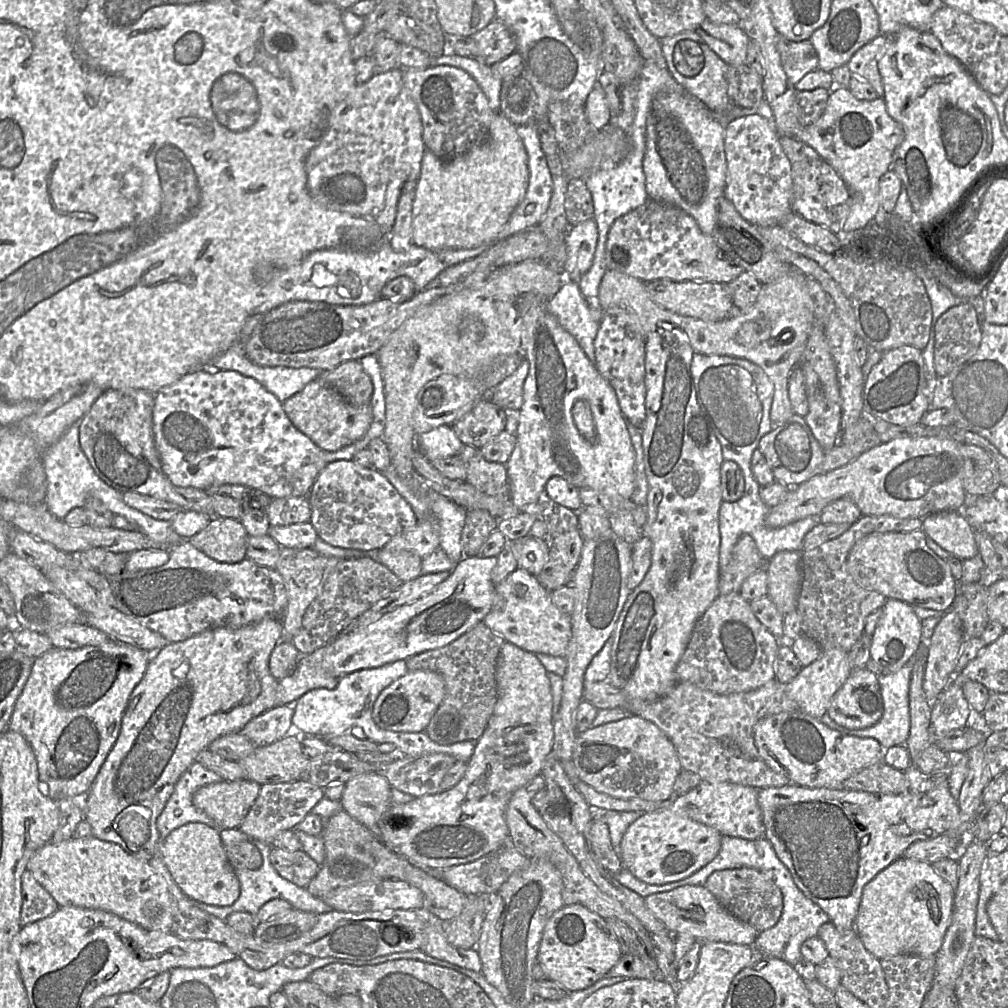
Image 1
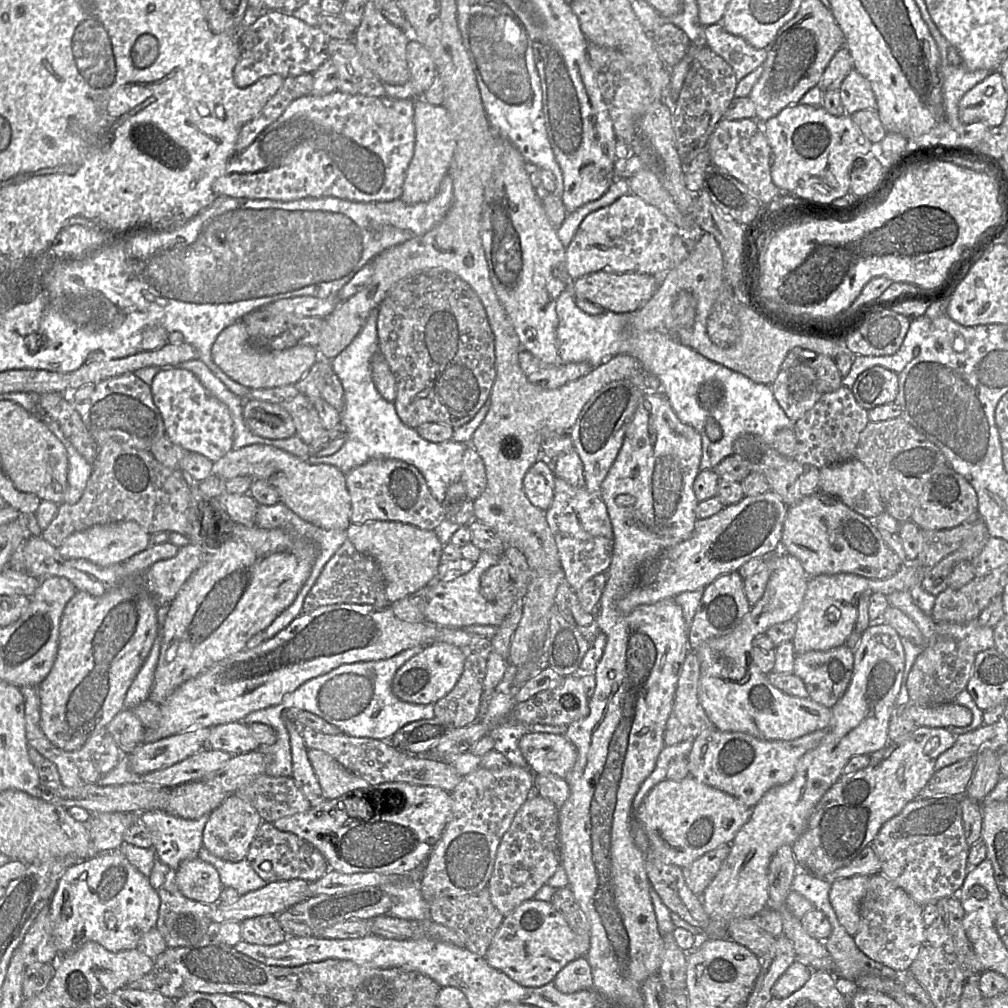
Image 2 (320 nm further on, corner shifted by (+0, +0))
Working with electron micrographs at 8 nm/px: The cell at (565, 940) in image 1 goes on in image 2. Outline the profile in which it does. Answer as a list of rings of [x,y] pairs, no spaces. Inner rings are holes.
[[[529,899],[505,916],[484,956],[487,963],[524,987],[553,982],[558,972],[578,958],[573,931],[550,901]]]

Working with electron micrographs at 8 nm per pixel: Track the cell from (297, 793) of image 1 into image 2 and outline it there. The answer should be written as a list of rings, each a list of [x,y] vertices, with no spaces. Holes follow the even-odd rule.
[[[228,794],[225,800],[210,813],[203,831],[203,847],[212,855],[229,862],[246,858],[263,820],[257,810],[241,795]]]

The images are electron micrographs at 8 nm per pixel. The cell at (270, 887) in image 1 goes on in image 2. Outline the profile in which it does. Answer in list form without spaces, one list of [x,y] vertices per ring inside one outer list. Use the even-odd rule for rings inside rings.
[[[203,846],[198,852],[198,858],[214,866],[223,887],[234,888],[240,896],[263,888],[267,884],[245,859],[238,862],[225,861],[212,855]]]

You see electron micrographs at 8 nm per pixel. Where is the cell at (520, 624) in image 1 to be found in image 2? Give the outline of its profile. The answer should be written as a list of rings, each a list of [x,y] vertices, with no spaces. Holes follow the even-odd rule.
[[[481,551],[475,566],[466,574],[451,581],[435,579],[428,589],[428,602],[424,611],[425,621],[447,628],[465,628],[472,625],[490,625],[499,627],[505,616],[495,610],[494,603],[488,601],[481,591],[483,573],[499,564],[502,557]]]

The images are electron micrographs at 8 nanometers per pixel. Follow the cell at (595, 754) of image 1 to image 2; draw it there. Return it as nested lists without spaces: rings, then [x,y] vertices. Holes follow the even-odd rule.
[[[527,733],[520,738],[519,748],[534,774],[565,778],[576,761],[576,750],[564,734]]]

